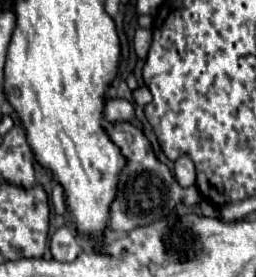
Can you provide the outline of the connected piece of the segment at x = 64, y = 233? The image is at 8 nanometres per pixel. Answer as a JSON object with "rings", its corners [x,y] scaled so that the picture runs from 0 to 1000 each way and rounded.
{"rings":[[[238,819],[207,841],[199,856],[199,913],[223,942],[285,942],[309,913],[316,913],[316,892],[309,892],[309,870],[301,870],[301,848],[270,827],[270,819]]]}

